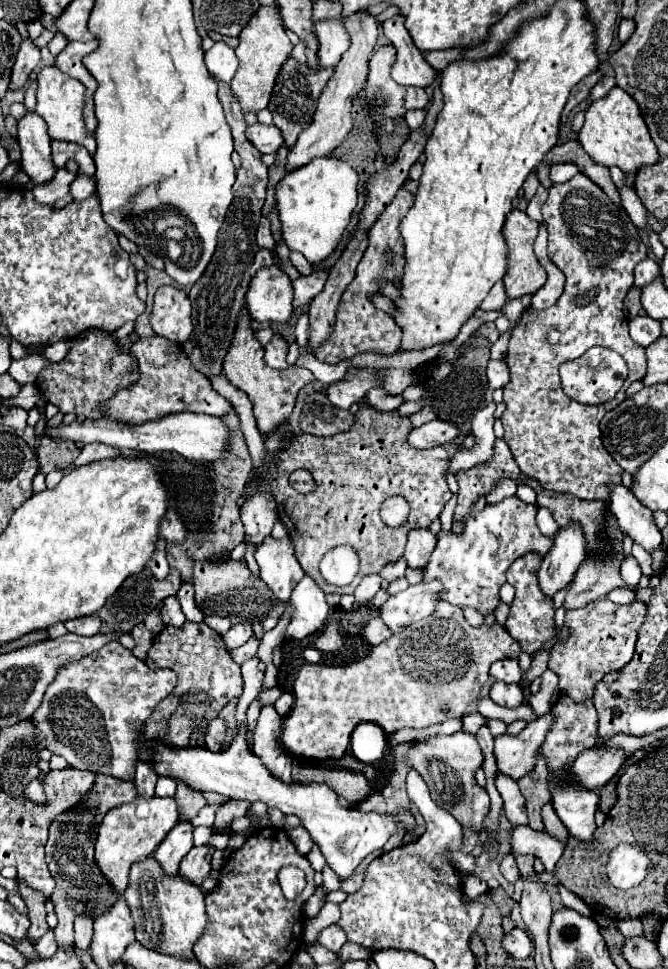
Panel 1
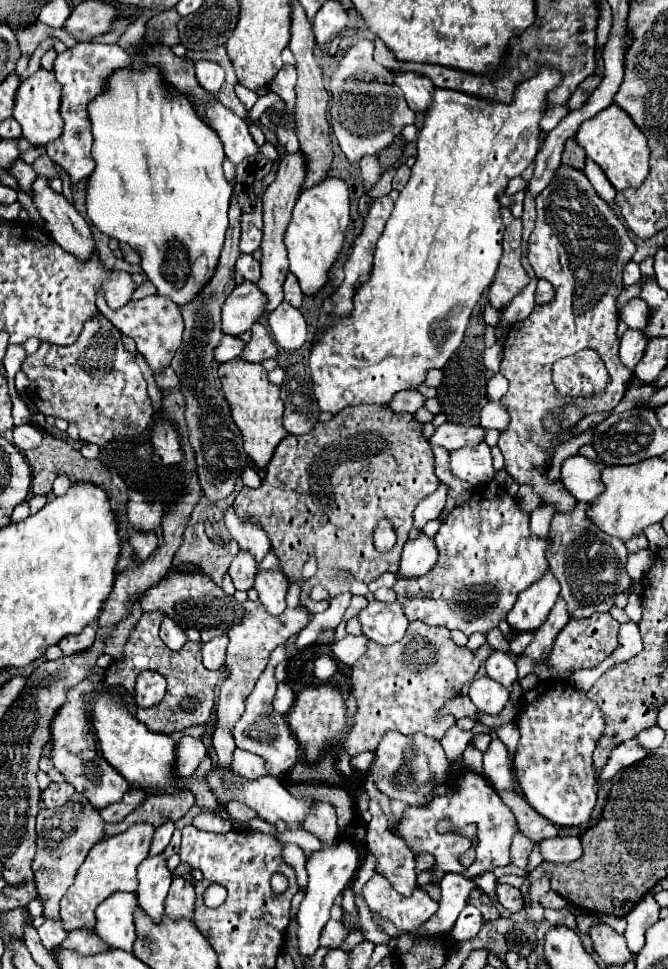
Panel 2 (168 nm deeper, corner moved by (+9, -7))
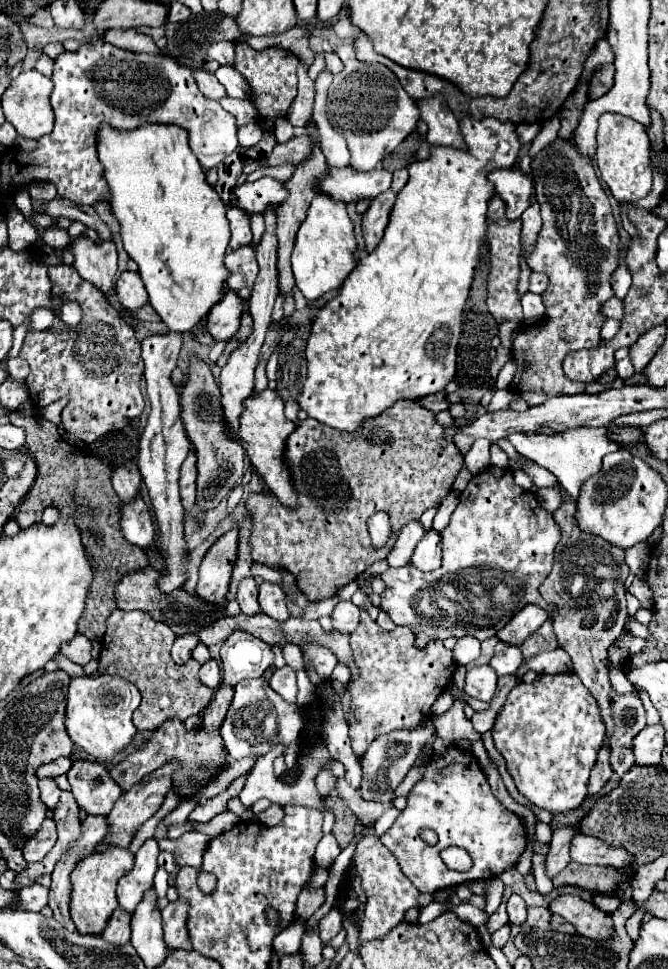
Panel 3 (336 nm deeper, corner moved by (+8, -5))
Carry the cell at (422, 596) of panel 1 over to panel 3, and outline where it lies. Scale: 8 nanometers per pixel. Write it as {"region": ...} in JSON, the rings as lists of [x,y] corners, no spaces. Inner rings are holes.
{"region":[[[340,601],[334,609],[334,629],[340,633],[354,633],[360,621],[360,607],[352,601]]]}

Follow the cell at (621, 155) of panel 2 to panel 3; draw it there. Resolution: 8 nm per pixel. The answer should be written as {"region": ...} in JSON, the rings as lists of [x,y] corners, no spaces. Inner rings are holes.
{"region":[[[604,113],[598,125],[596,163],[600,169],[600,177],[604,179],[616,201],[638,201],[650,193],[650,141],[646,129],[638,121],[618,113]]]}

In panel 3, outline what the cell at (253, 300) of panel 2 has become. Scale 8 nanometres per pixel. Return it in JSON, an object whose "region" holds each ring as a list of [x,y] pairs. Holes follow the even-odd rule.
{"region":[[[234,289],[226,291],[226,295],[208,313],[210,335],[218,341],[234,337],[240,329],[242,311],[244,311],[244,301],[240,299],[240,295]]]}

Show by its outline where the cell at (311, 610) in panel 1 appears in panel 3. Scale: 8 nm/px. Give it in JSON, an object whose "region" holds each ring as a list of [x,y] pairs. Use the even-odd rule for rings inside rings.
{"region":[[[260,677],[260,679],[246,679],[240,681],[234,687],[234,699],[228,709],[226,721],[222,723],[220,735],[226,743],[230,759],[244,759],[250,755],[264,755],[268,753],[274,745],[284,745],[288,749],[294,741],[298,741],[298,735],[302,731],[302,713],[298,705],[286,703],[272,687],[270,683]]]}

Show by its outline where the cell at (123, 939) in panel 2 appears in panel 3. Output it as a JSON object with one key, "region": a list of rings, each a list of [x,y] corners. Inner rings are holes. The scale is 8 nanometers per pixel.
{"region":[[[148,839],[138,851],[136,851],[136,863],[130,873],[126,873],[118,881],[118,907],[126,913],[134,913],[138,901],[142,899],[142,893],[146,891],[146,885],[152,885],[154,873],[156,873],[156,857],[158,857],[158,841]]]}

